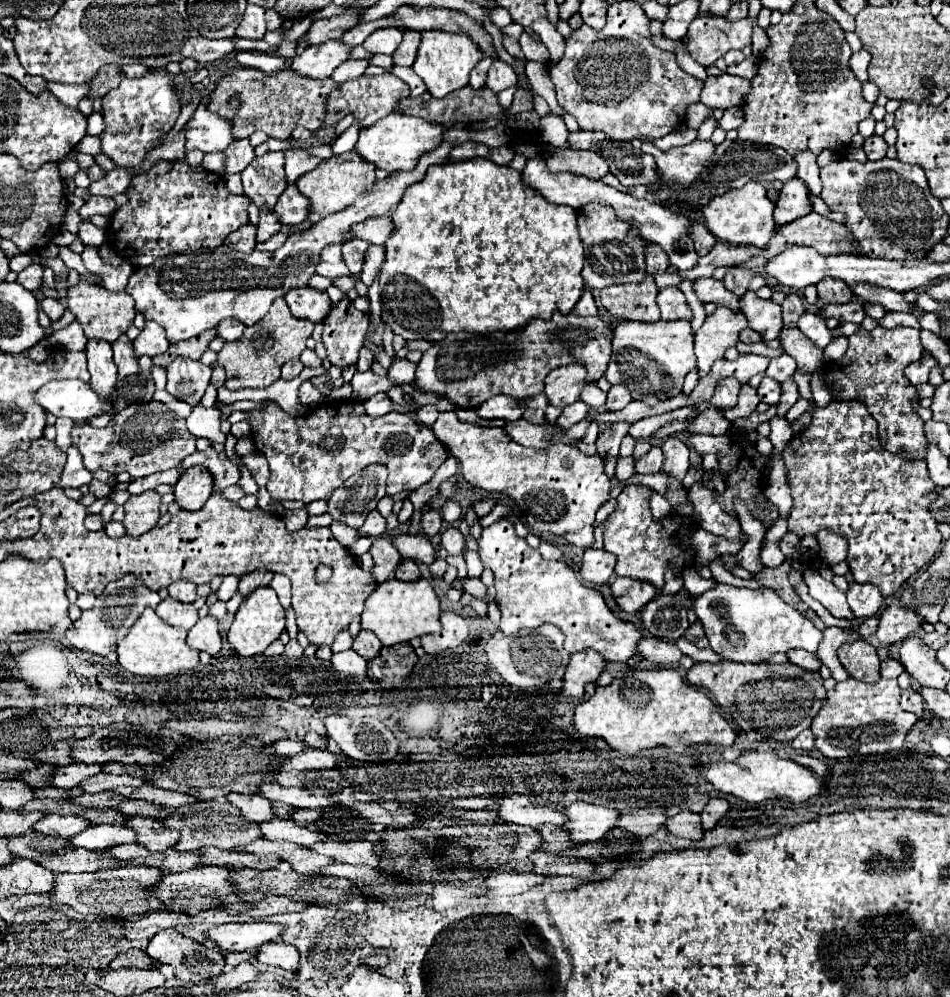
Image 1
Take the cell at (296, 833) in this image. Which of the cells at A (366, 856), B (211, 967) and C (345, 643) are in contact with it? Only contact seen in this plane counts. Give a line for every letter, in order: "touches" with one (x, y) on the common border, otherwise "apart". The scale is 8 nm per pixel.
A: touches (317, 842)
B: apart
C: apart

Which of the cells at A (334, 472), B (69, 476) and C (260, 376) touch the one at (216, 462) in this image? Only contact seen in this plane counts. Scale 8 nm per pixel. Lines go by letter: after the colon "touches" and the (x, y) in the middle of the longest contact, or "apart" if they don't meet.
A: apart
B: apart
C: apart

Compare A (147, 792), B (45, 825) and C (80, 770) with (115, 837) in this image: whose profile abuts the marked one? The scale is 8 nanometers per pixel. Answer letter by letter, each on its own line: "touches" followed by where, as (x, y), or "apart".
A: apart
B: touches (80, 833)
C: apart

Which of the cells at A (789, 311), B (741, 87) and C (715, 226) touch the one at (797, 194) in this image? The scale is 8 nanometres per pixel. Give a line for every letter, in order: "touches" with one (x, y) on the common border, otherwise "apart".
A: apart
B: apart
C: touches (773, 216)

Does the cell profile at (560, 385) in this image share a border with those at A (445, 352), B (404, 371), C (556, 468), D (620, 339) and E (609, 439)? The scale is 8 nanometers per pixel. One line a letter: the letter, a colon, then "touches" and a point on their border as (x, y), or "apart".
A: touches (566, 365)
B: apart
C: apart
D: apart
E: apart

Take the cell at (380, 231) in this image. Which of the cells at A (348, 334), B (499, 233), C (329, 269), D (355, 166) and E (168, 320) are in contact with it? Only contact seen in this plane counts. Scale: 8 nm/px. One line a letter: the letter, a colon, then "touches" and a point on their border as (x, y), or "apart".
A: apart
B: touches (394, 228)
C: apart
D: apart
E: touches (364, 221)

